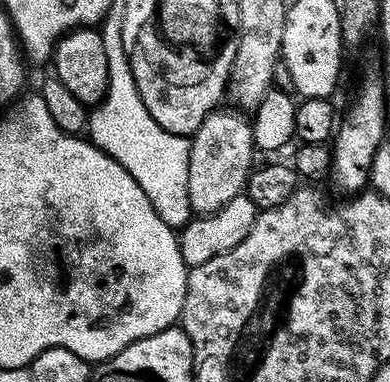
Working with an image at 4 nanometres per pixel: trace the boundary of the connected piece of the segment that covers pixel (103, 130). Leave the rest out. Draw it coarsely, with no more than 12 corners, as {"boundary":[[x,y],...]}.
{"boundary":[[118,21],[88,139],[135,181],[163,222],[191,218],[190,141],[139,98]]}

